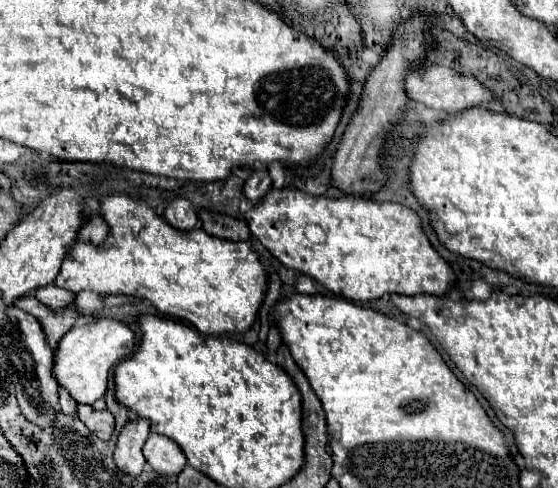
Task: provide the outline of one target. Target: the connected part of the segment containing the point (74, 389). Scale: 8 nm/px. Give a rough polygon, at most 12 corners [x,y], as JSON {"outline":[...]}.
{"outline":[[113,318],[75,326],[53,374],[81,404],[107,392],[109,372],[135,348]]}

